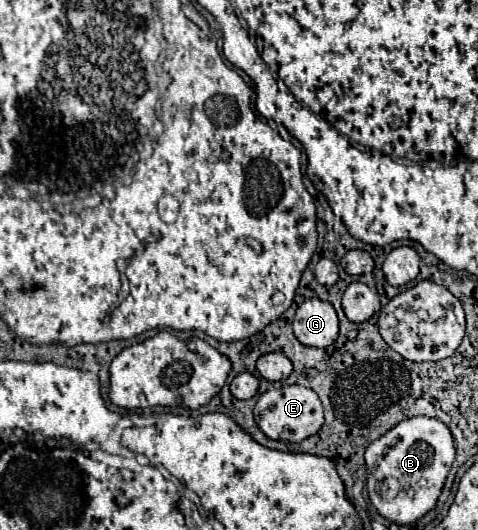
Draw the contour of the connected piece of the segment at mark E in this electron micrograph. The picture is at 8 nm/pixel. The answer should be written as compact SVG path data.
M285 385L263 393L253 409L253 415L269 439L279 439L283 431L291 431L291 443L301 443L303 439L315 435L323 425L321 401L313 389L303 385Z

